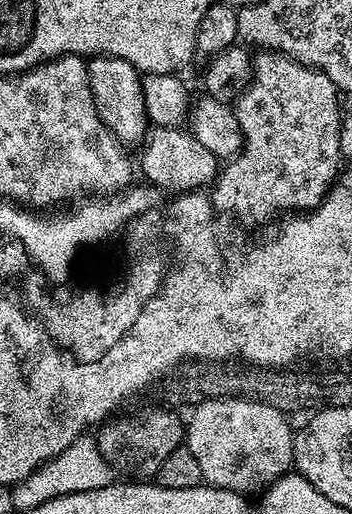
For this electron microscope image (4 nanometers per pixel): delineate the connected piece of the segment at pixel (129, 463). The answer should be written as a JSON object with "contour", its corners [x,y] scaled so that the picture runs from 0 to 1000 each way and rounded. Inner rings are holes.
{"contour":[[[432,798],[386,813],[347,811],[315,815],[281,831],[273,844],[281,879],[321,916],[375,926],[364,930],[420,934],[440,928],[463,893],[514,870],[528,848],[520,819],[472,798]]]}

